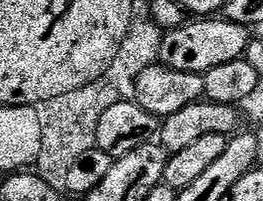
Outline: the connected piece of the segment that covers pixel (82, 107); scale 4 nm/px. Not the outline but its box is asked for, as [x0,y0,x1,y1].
[37,16,164,182]

